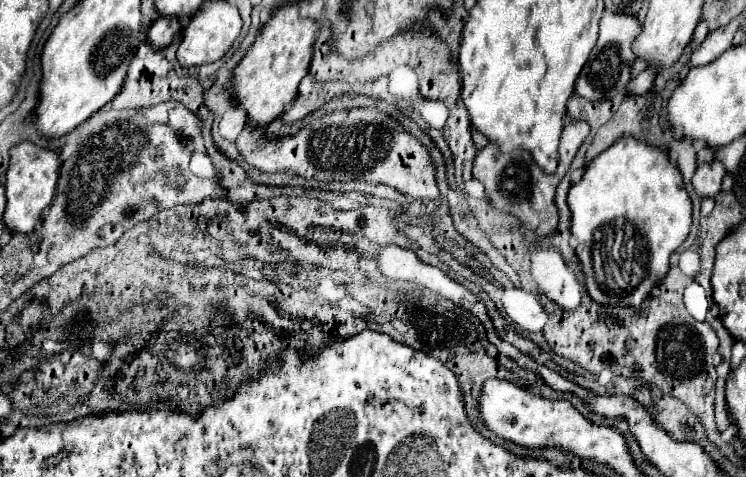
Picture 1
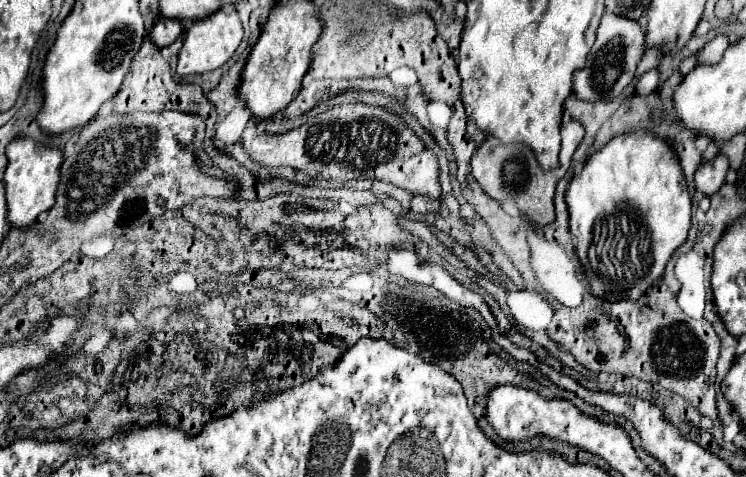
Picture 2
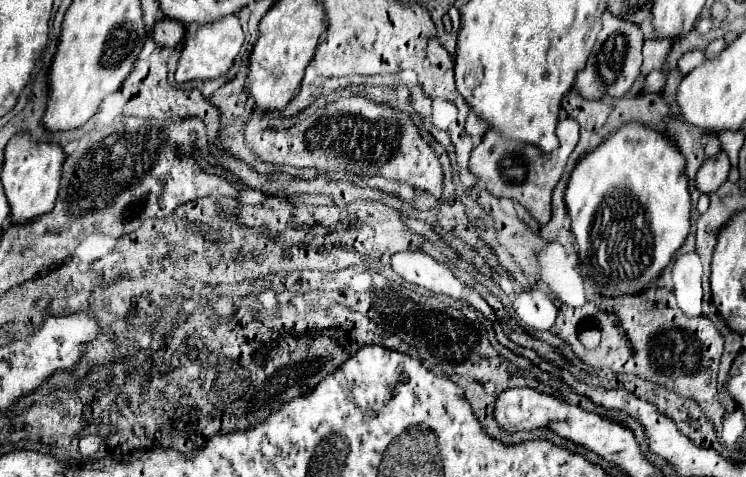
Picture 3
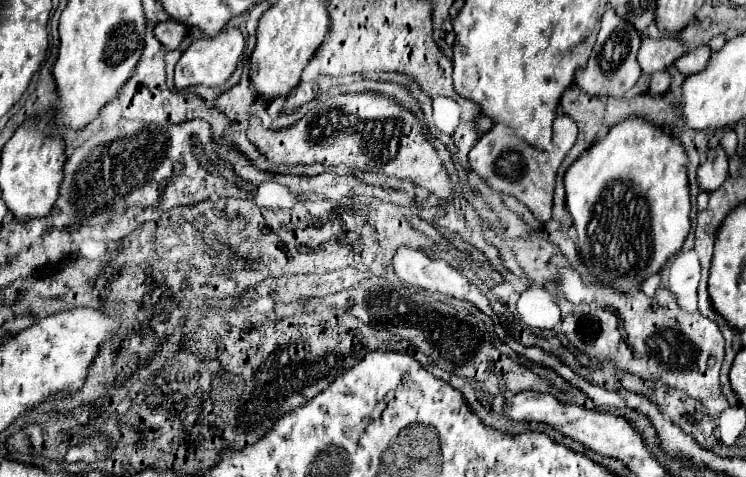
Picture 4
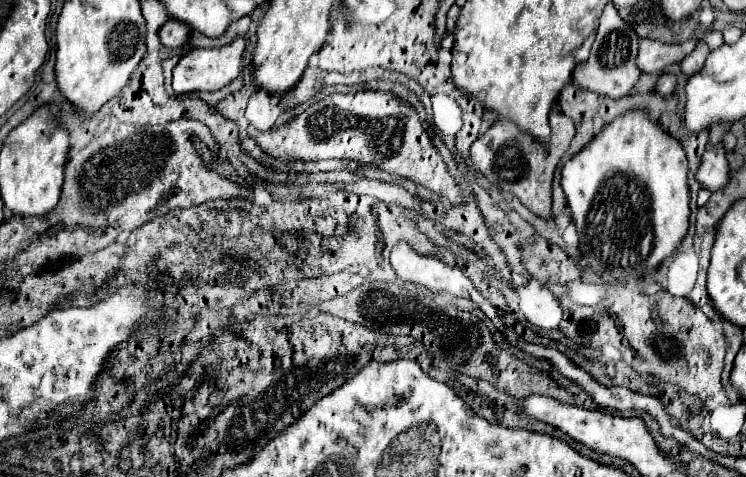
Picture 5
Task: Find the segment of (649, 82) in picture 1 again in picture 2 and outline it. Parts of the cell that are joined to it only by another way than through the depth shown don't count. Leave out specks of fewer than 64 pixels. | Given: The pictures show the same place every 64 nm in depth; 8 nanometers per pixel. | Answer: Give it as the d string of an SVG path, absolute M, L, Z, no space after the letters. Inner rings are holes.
M648 70L636 82L636 94L652 94L658 90L658 70Z

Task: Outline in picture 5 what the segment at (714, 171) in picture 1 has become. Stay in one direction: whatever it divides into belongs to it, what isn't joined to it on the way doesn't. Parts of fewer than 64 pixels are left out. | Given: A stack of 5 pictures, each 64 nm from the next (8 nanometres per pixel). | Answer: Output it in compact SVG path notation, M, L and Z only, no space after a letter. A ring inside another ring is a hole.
M722 144L710 146L702 156L702 164L696 172L696 180L700 182L702 188L714 192L728 182L728 174L730 174L730 168L728 168L724 146Z

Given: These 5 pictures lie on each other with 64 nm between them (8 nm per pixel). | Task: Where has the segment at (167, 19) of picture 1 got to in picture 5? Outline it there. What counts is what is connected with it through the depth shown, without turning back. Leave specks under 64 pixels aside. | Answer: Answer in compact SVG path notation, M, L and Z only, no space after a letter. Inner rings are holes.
M168 20L168 22L162 24L160 30L158 30L160 42L162 42L166 48L170 48L170 50L182 48L182 46L188 42L188 36L190 36L190 28L184 26L184 24L178 22L178 20Z

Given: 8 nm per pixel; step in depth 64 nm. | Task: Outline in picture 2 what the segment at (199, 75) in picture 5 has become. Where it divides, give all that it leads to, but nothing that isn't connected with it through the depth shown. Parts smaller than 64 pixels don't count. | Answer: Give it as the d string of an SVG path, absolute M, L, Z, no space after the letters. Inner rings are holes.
M222 8L220 12L214 12L204 20L196 20L184 34L184 44L178 54L178 68L176 68L178 76L202 74L202 72L220 68L236 52L238 44L242 42L242 36L244 36L244 30L242 30L238 12L234 8Z

